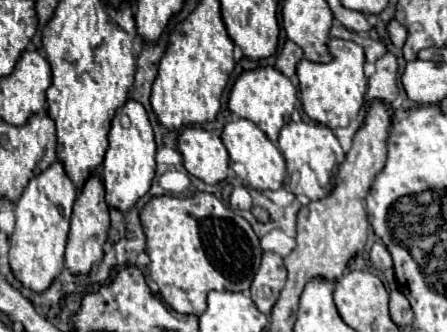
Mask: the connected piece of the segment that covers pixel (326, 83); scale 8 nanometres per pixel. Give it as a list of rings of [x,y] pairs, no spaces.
[[[332,38],[328,42],[330,54],[334,60],[330,64],[316,64],[310,60],[302,60],[298,68],[298,80],[300,80],[300,92],[302,92],[302,106],[306,114],[328,126],[328,128],[338,128],[338,126],[348,126],[350,120],[354,120],[364,104],[364,94],[368,88],[368,78],[364,76],[364,50],[356,42]]]

